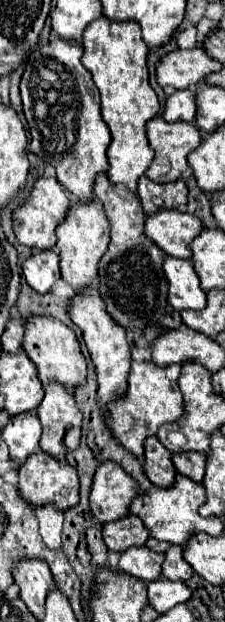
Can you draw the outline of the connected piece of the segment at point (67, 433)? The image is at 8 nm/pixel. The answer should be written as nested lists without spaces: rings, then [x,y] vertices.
[[[55,381],[47,383],[45,399],[37,407],[37,417],[43,425],[39,447],[45,453],[63,459],[67,451],[79,447],[83,417],[67,387]]]

